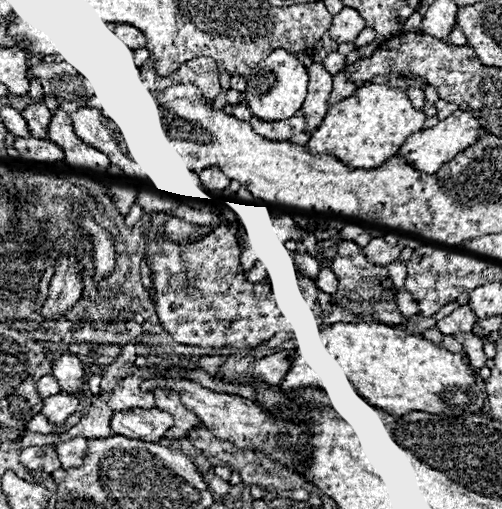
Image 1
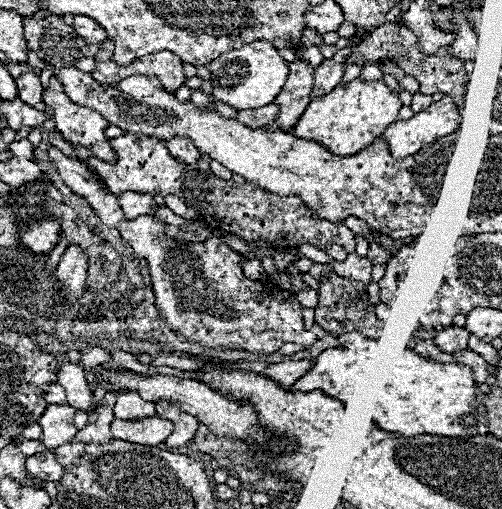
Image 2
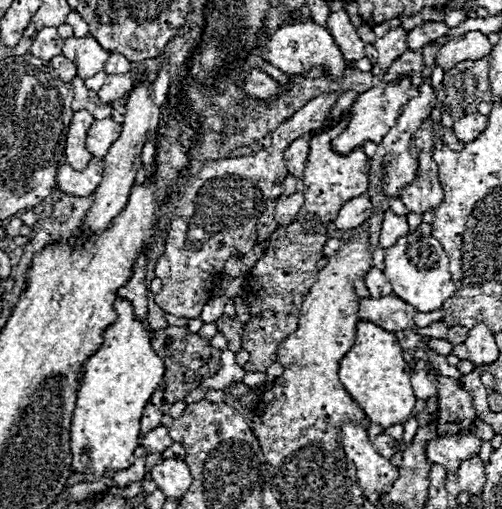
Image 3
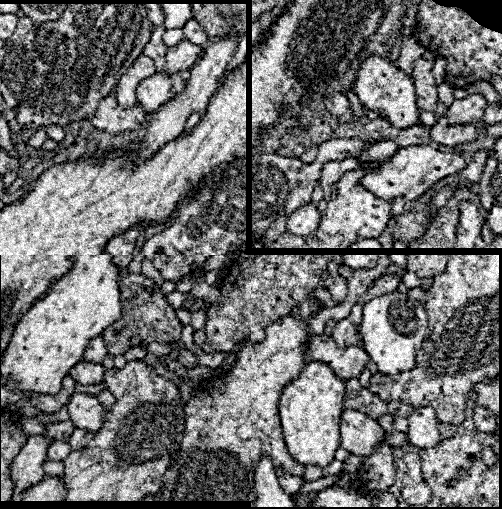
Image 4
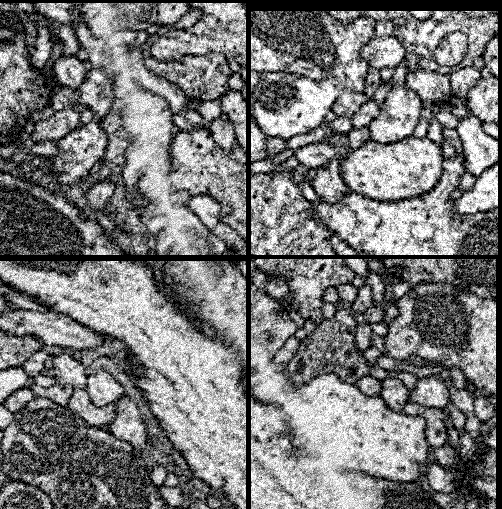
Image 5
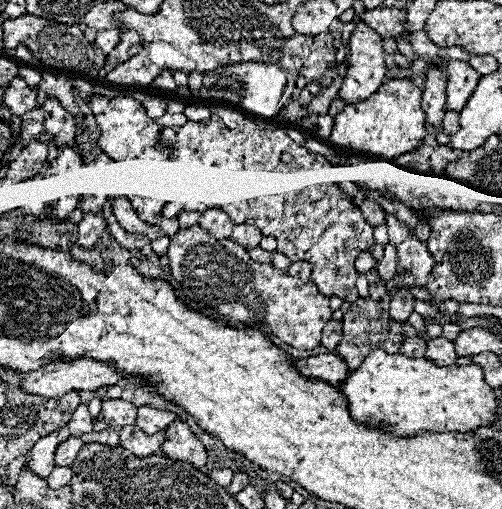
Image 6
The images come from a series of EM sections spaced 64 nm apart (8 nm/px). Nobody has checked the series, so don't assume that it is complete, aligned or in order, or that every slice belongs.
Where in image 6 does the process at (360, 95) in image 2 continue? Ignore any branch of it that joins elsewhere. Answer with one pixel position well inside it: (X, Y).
(393, 123)

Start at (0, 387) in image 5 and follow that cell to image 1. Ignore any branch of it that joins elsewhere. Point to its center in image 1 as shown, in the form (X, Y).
(58, 409)

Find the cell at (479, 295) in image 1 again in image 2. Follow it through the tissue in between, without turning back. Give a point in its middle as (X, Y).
(487, 323)

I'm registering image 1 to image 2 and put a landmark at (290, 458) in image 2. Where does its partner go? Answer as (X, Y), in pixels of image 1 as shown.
(291, 454)

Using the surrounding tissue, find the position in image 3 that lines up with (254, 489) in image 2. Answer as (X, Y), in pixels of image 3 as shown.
(16, 255)

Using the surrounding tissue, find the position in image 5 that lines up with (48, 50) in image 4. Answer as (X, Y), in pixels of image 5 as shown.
(80, 498)

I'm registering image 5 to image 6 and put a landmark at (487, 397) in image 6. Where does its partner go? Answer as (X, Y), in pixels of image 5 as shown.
(422, 454)

